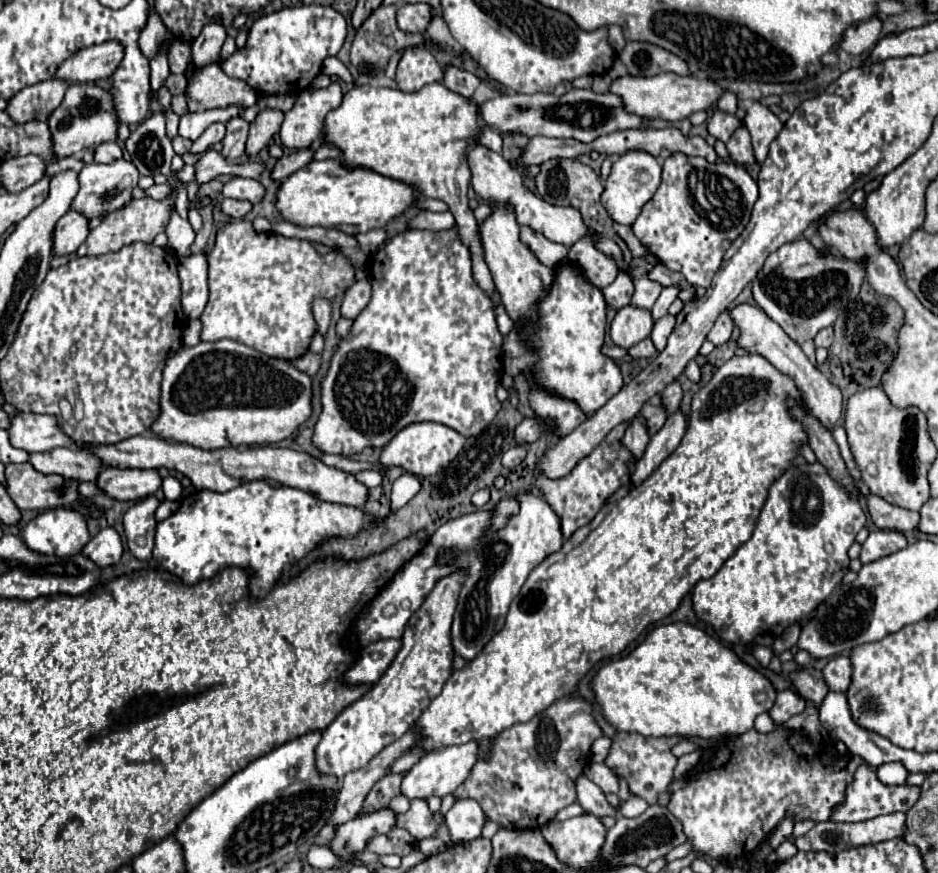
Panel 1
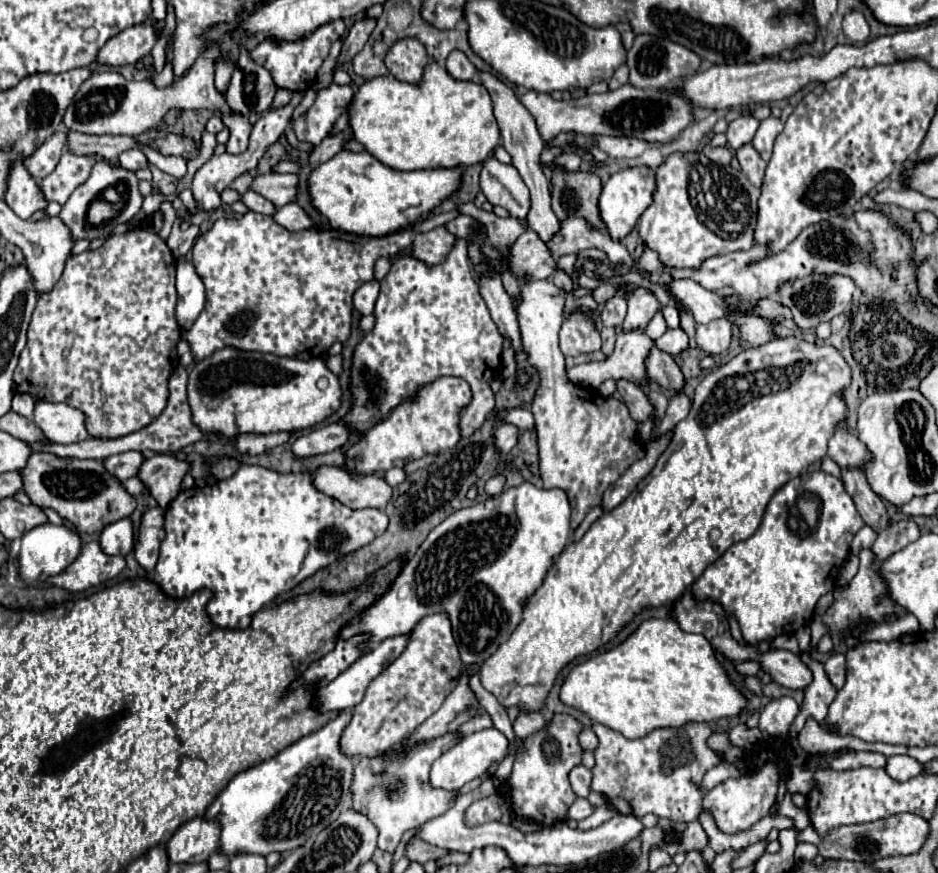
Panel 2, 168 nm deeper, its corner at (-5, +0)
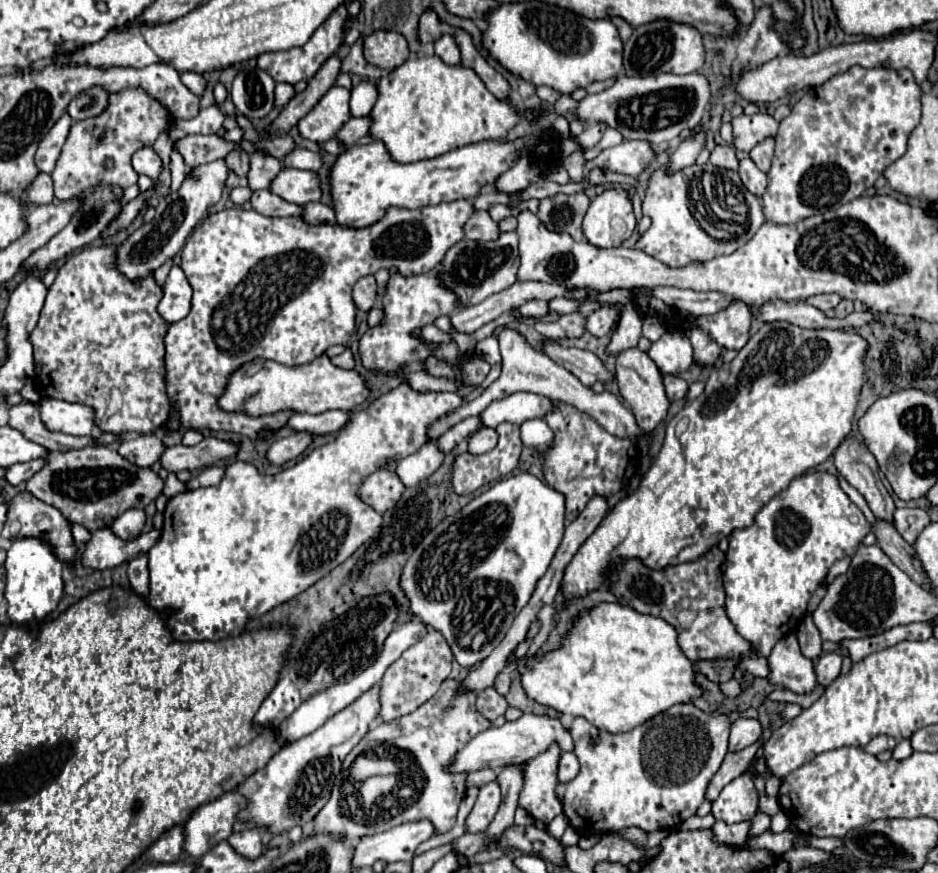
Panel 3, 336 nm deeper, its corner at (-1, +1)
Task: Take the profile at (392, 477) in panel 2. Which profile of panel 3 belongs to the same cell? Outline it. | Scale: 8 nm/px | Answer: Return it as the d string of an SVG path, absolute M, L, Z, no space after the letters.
M427 442L427 446L423 446L419 452L401 458L397 462L397 470L395 474L399 476L399 480L405 486L417 486L423 478L431 476L443 462L443 454L437 450L435 442Z

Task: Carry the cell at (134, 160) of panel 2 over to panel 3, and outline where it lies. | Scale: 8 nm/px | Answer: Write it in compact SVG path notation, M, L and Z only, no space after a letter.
M139 148L133 158L131 158L131 164L133 164L133 170L137 174L145 174L149 178L157 178L159 172L161 172L161 160L159 156L155 154L153 148Z

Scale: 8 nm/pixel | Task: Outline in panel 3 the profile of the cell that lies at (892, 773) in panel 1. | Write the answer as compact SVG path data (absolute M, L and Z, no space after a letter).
M901 740L901 742L897 744L897 748L893 750L893 760L901 762L901 760L909 758L911 754L913 754L913 750L911 750L911 744L909 744L909 740Z

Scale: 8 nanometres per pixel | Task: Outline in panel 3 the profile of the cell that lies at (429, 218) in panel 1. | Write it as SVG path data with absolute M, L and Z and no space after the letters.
M477 210L463 226L465 238L469 240L495 240L499 236L497 222L485 210Z

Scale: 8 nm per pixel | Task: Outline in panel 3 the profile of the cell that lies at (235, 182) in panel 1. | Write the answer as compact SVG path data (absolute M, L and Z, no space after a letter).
M283 168L271 182L269 190L277 196L281 196L287 202L293 204L307 204L307 202L319 202L321 190L319 180L315 172L307 170L291 170Z

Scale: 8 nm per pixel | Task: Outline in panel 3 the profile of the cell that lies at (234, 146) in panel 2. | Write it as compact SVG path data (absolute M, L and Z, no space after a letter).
M231 150L227 156L225 156L225 162L227 166L239 174L239 176L245 176L247 170L249 170L249 154L245 150Z

